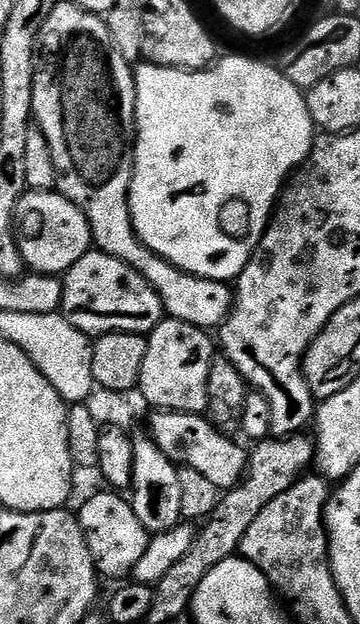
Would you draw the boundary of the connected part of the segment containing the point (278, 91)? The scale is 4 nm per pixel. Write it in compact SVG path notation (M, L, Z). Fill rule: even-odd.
M229 55L218 58L204 71L181 71L178 67L160 67L145 61L136 68L137 80L137 137L133 148L133 180L129 186L129 212L137 235L153 252L161 255L187 275L198 275L220 283L236 280L247 265L253 251L261 244L261 238L277 206L277 200L293 172L313 152L315 128L311 113L305 104L302 88L296 87L276 66L268 67L257 59L245 55Z

